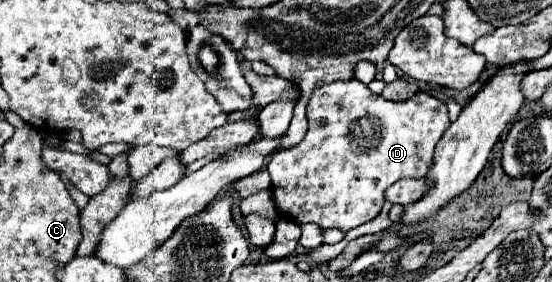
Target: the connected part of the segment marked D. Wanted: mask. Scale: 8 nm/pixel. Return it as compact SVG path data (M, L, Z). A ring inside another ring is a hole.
M352 78L352 80L340 82L340 84L324 84L324 88L318 88L312 94L312 100L308 102L308 126L310 126L308 128L308 134L304 136L304 140L298 146L288 148L288 150L282 150L282 152L276 152L276 156L272 156L272 160L268 162L268 172L272 176L272 198L274 198L274 204L276 204L276 208L278 208L278 212L282 216L288 216L290 220L294 220L298 224L314 222L314 224L318 224L322 228L338 228L342 232L348 232L348 230L352 230L352 228L356 228L360 224L366 224L366 222L374 220L380 214L380 210L382 210L382 206L386 202L384 192L394 182L398 182L400 178L420 178L420 176L426 176L428 174L430 166L434 164L432 162L434 160L434 148L436 148L438 140L442 138L442 134L448 130L450 120L448 120L448 108L446 108L446 104L440 102L440 100L436 100L434 96L430 96L426 92L416 92L412 98L402 100L402 102L388 102L382 96L372 94L366 84L362 84L362 82L358 82L358 80ZM364 120L372 120L372 122L378 122L378 124L374 128L368 128L368 126L360 124Z

